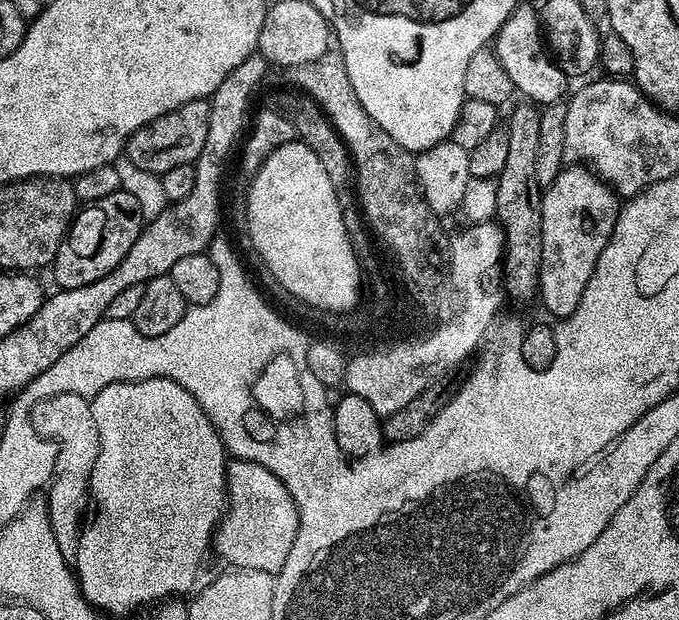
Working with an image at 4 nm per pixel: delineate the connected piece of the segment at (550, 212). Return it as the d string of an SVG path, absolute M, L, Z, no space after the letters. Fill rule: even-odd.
M565 166L540 197L542 214L542 262L540 263L540 286L538 300L555 318L563 318L578 310L586 282L598 266L602 250L616 220L620 217L621 201L615 192L592 171L583 166Z

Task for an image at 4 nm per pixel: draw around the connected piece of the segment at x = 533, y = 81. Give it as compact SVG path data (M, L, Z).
M521 3L509 14L504 25L496 31L494 51L498 62L502 64L502 70L506 70L506 75L510 77L513 89L519 95L521 92L525 101L543 106L559 104L565 99L570 78L560 69L546 47L540 17L535 7Z

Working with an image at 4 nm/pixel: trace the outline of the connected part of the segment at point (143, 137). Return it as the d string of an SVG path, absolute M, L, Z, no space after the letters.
M195 100L186 102L186 106L178 106L142 126L139 130L132 133L126 145L126 155L130 162L134 162L141 170L161 174L183 164L195 165L198 154L202 154L202 146L206 146L206 134L210 131L210 110L211 103L208 100Z

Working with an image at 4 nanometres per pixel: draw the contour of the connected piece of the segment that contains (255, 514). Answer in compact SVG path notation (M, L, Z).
M229 459L226 493L226 511L215 530L214 552L225 560L225 565L237 568L247 566L249 568L274 569L284 560L285 552L294 544L294 538L298 532L300 521L300 509L286 490L282 482L266 466L249 460Z

